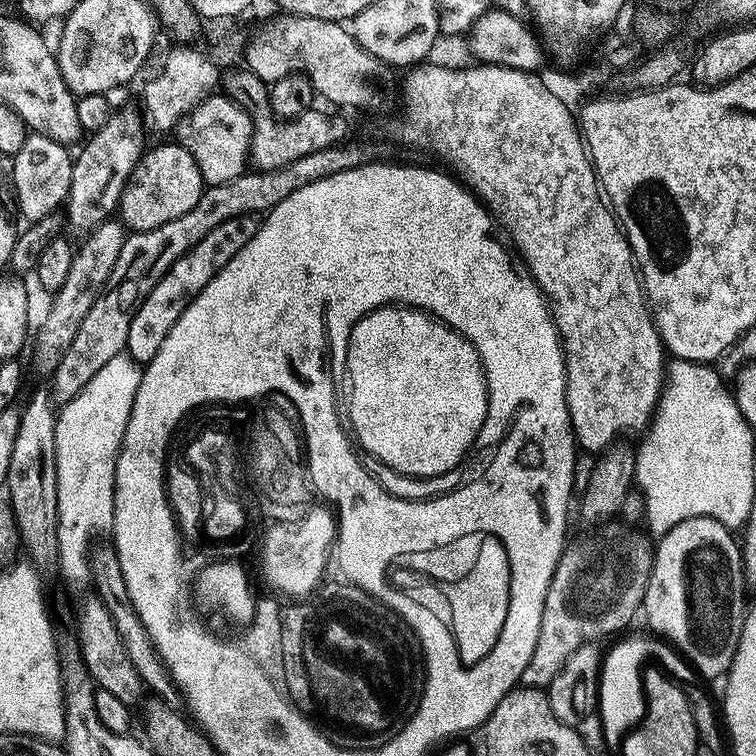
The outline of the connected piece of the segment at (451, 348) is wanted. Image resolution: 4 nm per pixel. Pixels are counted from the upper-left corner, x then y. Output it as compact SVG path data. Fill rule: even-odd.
M376 306L354 326L348 339L344 370L346 380L352 383L346 393L355 401L346 414L356 421L353 429L360 432L364 444L378 456L421 478L443 478L465 463L488 409L484 367L478 350L465 336L423 310L411 306Z

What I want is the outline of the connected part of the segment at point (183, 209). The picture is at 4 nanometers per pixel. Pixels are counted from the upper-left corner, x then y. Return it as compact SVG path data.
M179 142L160 144L148 151L133 168L124 193L120 196L119 215L132 232L154 230L158 226L166 226L166 222L174 222L174 218L182 218L198 202L206 185L194 158Z

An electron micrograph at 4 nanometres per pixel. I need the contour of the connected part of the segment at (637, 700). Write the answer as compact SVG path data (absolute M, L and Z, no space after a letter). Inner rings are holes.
M630 636L620 641L601 661L598 717L602 720L600 732L607 746L614 748L644 717L643 669L646 658L656 650L653 638Z

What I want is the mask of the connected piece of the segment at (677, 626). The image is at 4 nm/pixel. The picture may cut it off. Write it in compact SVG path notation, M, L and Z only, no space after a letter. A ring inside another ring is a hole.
M708 516L692 517L689 520L683 521L680 525L674 526L670 531L659 537L660 544L654 548L652 558L652 572L648 575L648 587L645 590L645 596L642 603L642 616L648 619L648 624L653 628L657 637L665 636L672 644L677 644L680 647L680 652L701 672L704 676L720 676L727 677L728 672L732 668L734 662L734 654L738 650L738 642L742 634L742 626L744 625L744 614L746 611L746 599L744 600L744 580L746 581L746 573L744 570L744 562L742 559L742 548L736 540L733 533L722 524L715 521L714 518Z

